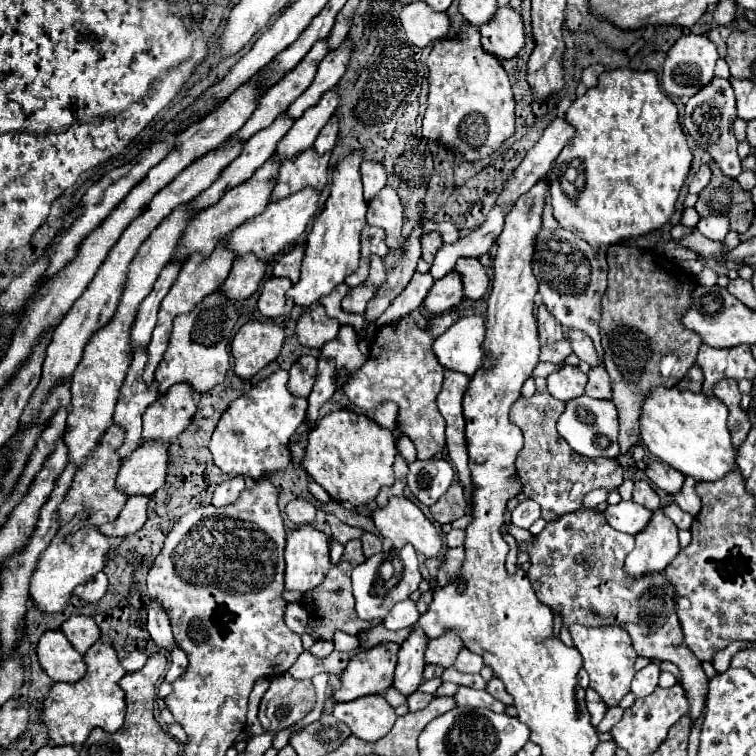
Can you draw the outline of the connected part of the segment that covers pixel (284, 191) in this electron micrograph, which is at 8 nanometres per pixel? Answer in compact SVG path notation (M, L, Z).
M307 148L305 152L299 152L295 158L285 160L281 164L277 186L273 188L271 200L281 200L307 186L323 190L329 178L329 160L329 152L317 154L315 148Z

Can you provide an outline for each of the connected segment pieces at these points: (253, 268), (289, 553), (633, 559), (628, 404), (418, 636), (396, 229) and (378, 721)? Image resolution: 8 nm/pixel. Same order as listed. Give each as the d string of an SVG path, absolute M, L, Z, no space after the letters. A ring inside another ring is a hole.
M255 254L237 256L227 280L221 286L221 292L233 300L249 298L259 288L265 270L267 270L267 262L261 262Z
M311 526L291 530L287 536L285 564L285 588L301 594L311 592L331 568L329 538Z
M657 510L649 526L635 536L635 548L625 560L625 574L641 578L645 574L663 572L679 550L677 526Z
M611 246L607 262L609 290L601 300L601 346L605 350L603 364L611 376L613 404L619 412L619 446L621 452L627 452L639 440L641 406L647 394L657 386L673 388L695 364L703 340L693 330L687 330L681 318L691 306L697 282L677 262L637 246ZM665 354L679 358L667 380L659 372L659 362Z
M415 628L407 636L407 640L401 644L399 662L395 668L395 682L393 682L393 686L401 694L413 694L417 686L423 682L427 642L429 638L423 632L423 628Z
M385 186L373 202L369 202L367 210L367 224L379 226L387 232L387 246L391 250L399 250L401 244L401 230L403 230L403 206L399 202L399 196Z
M381 694L361 696L351 702L337 702L333 716L345 722L355 736L367 742L383 738L397 720L395 708Z

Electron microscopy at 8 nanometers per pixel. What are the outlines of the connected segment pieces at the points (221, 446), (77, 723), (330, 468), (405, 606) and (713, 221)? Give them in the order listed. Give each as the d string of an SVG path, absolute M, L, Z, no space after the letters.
M279 370L229 404L209 442L217 468L231 476L249 476L257 480L263 474L277 474L291 464L287 442L303 424L307 400L303 396L295 396L287 384L289 372Z
M97 640L85 654L87 674L75 682L65 684L59 682L51 688L47 700L43 702L43 722L49 728L51 742L57 746L63 744L83 744L93 728L103 728L109 732L117 732L123 726L125 718L125 692L119 686L119 680L127 674L119 662L115 648L109 642Z
M351 410L331 412L311 430L307 454L301 464L333 500L363 506L373 502L383 486L391 486L395 482L393 462L397 450L393 440L391 430L381 428L375 420L363 414L355 414Z
M405 600L405 602L397 602L393 606L393 610L389 612L389 618L385 618L383 626L389 630L401 630L401 628L411 628L417 624L419 620L419 610L415 606L413 600Z
M711 214L711 216L707 216L707 218L701 218L699 224L697 224L697 230L699 230L703 236L721 242L721 240L725 240L727 232L731 230L731 226L729 226L729 216L727 216L727 214Z

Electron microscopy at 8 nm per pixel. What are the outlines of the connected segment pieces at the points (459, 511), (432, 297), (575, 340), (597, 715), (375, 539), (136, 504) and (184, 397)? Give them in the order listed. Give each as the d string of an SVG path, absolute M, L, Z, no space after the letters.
M453 484L449 486L449 490L431 506L431 514L439 524L451 524L453 520L461 518L465 514L465 506L467 500L463 496L463 486L461 484Z
M449 272L445 278L437 280L431 288L429 296L425 298L423 306L429 314L443 314L445 310L455 308L465 296L463 296L463 284L461 284L459 272Z
M571 330L571 332L569 332L569 338L571 338L573 352L575 352L583 362L587 362L591 368L601 364L599 356L597 356L597 350L595 350L595 346L593 346L593 340L591 340L587 334L581 334L579 330Z
M587 688L585 692L587 692L585 702L587 702L587 710L589 710L589 714L591 714L591 724L597 726L597 724L603 720L605 712L607 712L607 704L605 704L591 688Z
M363 534L361 536L361 542L363 542L363 554L369 558L369 556L373 556L373 554L377 554L377 552L381 552L381 538L379 536L375 536L375 534Z
M145 494L131 496L125 508L119 512L117 520L99 526L99 530L105 536L129 536L137 532L147 522L147 504L149 504L149 496Z
M173 384L143 414L143 440L175 440L197 412L195 390L191 384Z

